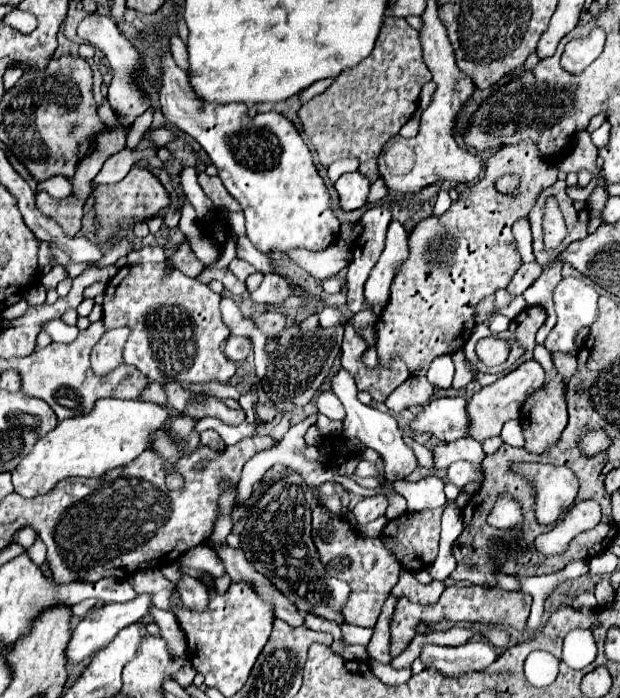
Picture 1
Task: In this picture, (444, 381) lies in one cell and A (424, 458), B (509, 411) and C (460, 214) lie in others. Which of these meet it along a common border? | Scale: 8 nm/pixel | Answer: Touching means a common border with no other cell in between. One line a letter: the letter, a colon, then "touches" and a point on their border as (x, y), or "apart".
A: apart
B: apart
C: touches (434, 360)

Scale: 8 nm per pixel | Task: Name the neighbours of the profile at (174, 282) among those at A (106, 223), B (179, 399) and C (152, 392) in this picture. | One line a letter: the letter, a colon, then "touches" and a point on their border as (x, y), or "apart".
A: apart
B: touches (173, 381)
C: touches (156, 381)

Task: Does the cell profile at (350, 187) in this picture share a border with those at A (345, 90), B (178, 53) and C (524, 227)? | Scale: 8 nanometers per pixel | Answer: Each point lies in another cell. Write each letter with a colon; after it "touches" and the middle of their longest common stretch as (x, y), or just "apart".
A: touches (365, 175)
B: apart
C: apart

